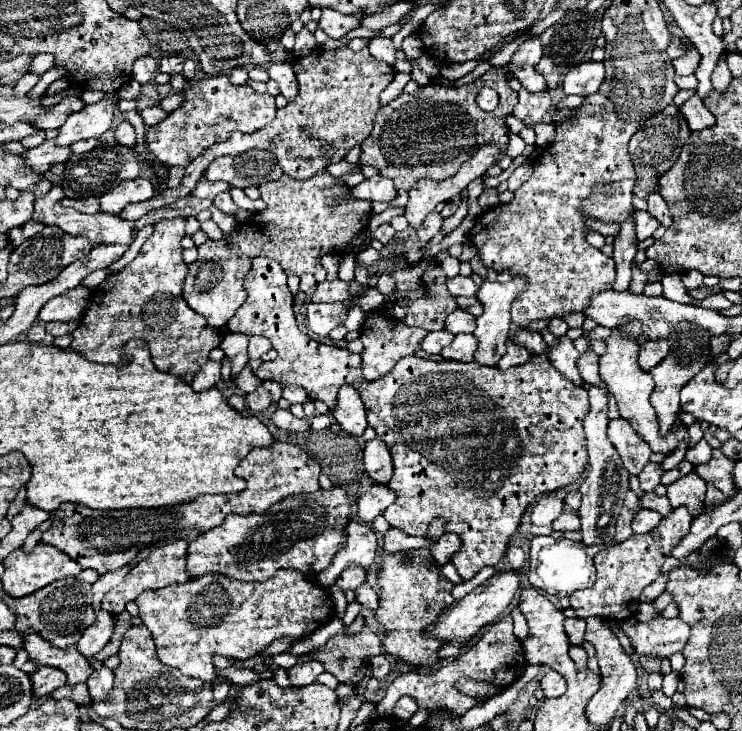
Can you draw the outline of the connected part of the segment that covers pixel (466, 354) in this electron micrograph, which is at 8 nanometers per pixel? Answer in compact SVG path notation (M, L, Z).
M457 335L453 343L441 351L441 357L447 361L469 363L473 361L475 349L477 349L477 339L473 339L473 335Z

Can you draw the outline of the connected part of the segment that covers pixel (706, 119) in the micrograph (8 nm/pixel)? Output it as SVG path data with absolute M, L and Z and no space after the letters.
M693 95L679 111L681 115L685 115L685 121L689 123L691 131L701 131L715 123L715 117L703 107L703 101L699 95Z

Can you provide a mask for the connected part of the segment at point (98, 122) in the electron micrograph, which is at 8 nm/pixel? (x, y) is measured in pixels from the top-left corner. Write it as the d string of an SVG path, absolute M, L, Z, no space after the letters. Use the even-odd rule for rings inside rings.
M107 93L107 97L103 101L85 105L81 111L69 115L65 125L59 129L55 143L65 147L65 145L73 145L81 139L101 137L107 129L113 127L117 101L119 101L117 93Z

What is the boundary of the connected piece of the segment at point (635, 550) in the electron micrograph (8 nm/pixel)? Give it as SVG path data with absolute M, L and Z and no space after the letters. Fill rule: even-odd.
M685 507L673 509L657 529L645 533L645 535L631 535L621 545L601 549L595 555L595 567L597 567L597 583L589 589L575 591L569 601L571 609L581 619L589 617L601 617L601 619L631 619L637 613L639 607L639 595L641 591L653 583L661 575L661 567L667 557L671 557L671 549L689 533L691 527L691 515Z

